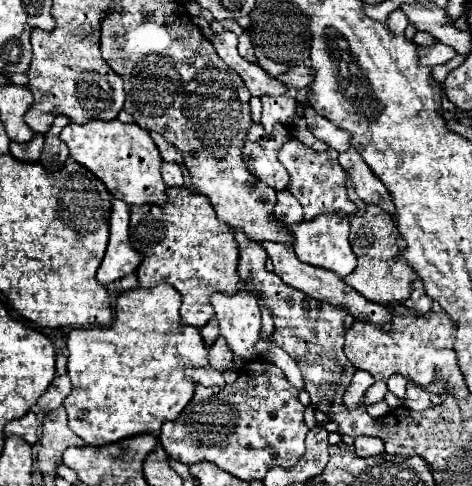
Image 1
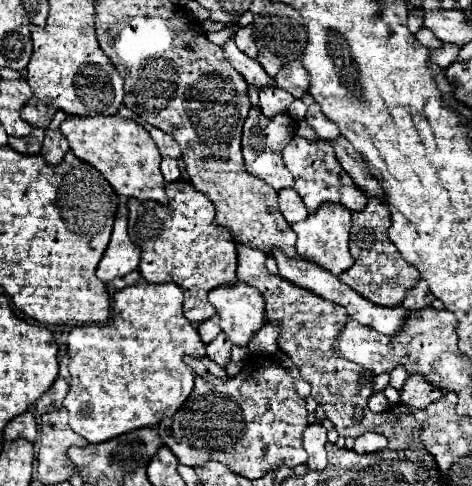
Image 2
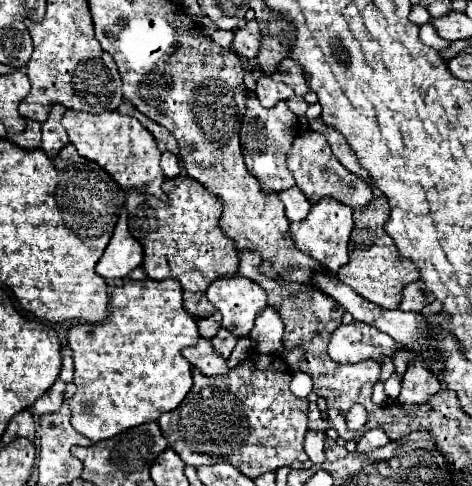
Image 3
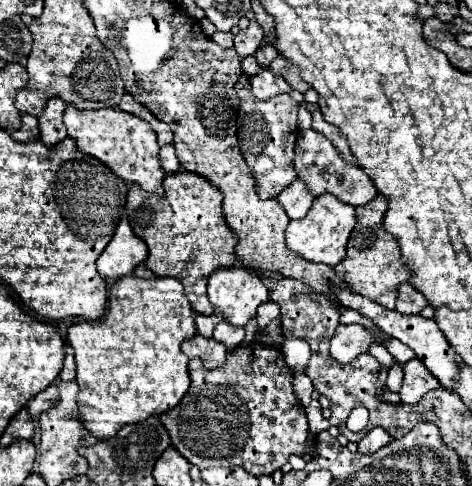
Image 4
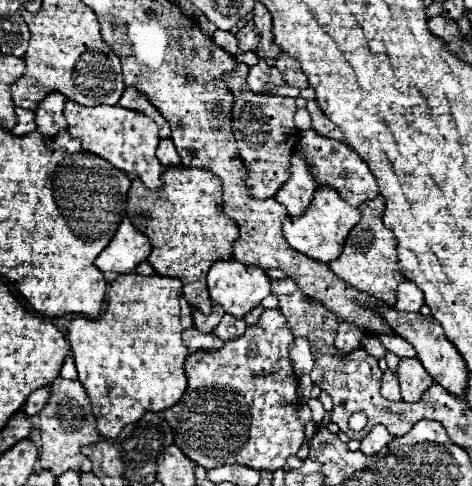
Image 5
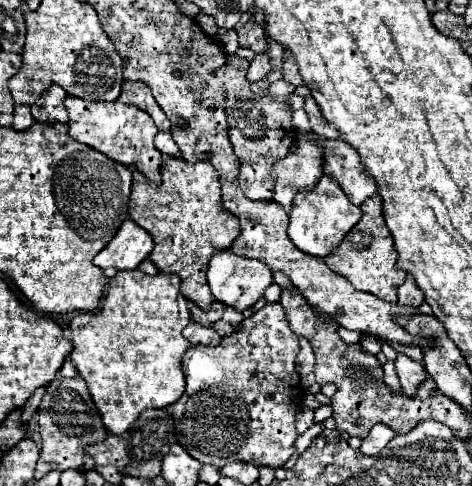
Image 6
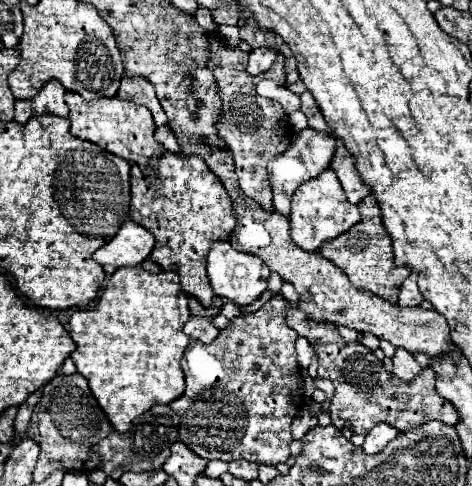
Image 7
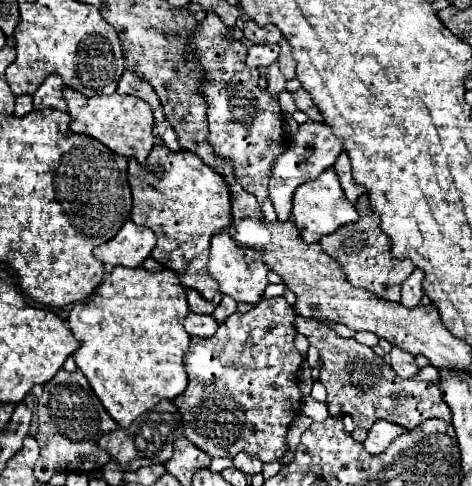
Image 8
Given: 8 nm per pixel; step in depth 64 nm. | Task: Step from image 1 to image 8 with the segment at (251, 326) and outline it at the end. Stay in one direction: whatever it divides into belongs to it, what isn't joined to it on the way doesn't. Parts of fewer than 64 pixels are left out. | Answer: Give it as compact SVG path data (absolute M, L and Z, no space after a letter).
M218 232L212 238L210 246L210 260L208 260L208 274L218 282L218 290L236 302L256 304L264 296L264 288L268 286L268 272L270 268L262 260L262 252L252 248L240 248L236 242L226 234Z

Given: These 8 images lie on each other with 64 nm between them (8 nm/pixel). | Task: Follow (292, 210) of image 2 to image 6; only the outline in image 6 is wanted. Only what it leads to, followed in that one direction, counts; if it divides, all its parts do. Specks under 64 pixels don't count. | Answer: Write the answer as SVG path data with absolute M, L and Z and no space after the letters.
M296 138L290 154L274 164L274 174L276 174L276 190L274 190L274 200L284 206L284 210L289 213L292 208L294 196L304 190L312 188L322 176L322 148L312 144L306 138Z

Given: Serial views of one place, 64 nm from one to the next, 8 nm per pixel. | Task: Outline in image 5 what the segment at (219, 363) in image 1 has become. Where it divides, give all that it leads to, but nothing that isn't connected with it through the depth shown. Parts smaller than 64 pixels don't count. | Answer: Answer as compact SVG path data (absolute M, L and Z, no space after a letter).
M224 314L222 322L214 328L214 334L216 334L220 340L228 342L228 340L234 340L236 336L242 336L244 330L246 330L246 322L244 322L244 320L238 320L238 318L230 316L230 314Z

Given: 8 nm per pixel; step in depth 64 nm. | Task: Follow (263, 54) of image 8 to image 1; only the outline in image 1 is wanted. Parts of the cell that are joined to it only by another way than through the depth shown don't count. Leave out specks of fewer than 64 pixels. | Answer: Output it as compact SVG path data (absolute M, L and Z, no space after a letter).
M276 96L276 98L262 98L262 126L266 132L272 132L274 124L292 126L294 114L296 114L296 100L288 96Z

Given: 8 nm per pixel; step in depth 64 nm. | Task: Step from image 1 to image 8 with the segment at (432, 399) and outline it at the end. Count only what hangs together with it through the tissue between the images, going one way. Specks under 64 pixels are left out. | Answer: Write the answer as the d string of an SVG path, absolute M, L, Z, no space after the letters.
M396 346L392 348L390 358L392 358L390 366L392 366L392 370L394 370L400 378L412 378L412 376L420 370L418 364L414 362L414 356L412 356L410 352L404 352L404 350L396 348Z

